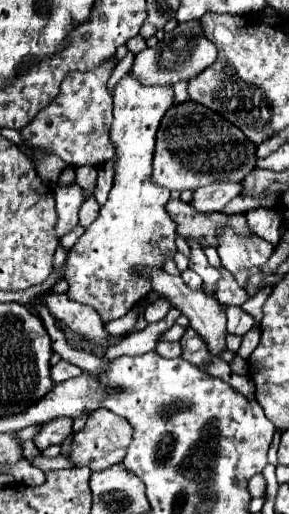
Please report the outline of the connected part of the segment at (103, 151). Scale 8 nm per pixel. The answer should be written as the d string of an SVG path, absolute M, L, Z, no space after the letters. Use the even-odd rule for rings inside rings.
M112 56L94 70L70 72L60 86L60 94L36 114L34 122L20 130L24 144L52 152L68 166L100 166L108 162L116 152L108 134L112 118L112 96L108 90L108 80L116 64L118 60Z

